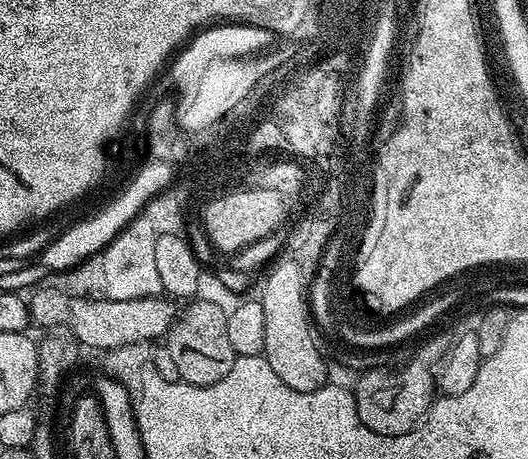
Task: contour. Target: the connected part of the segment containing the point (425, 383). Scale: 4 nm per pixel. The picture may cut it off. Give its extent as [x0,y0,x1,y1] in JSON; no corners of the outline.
[352,340,447,436]

